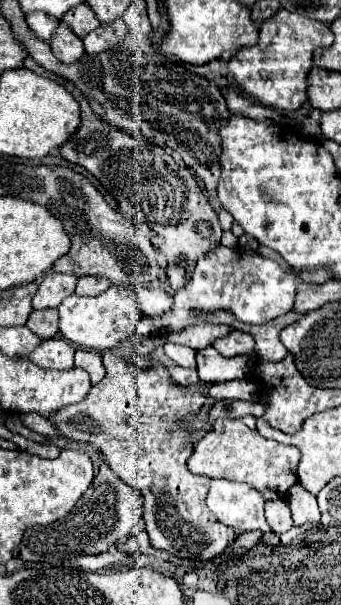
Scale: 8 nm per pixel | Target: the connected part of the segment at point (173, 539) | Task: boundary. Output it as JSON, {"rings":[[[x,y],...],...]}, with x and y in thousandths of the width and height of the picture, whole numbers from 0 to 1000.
{"rings":[[[305,583],[299,597],[311,607],[311,626],[276,636],[235,666],[158,679],[141,696],[182,716],[182,722],[252,729],[252,732],[270,732],[282,742],[293,742],[323,775],[364,798],[387,802],[416,818],[422,841],[428,841],[422,861],[428,861],[428,874],[434,874],[440,898],[452,907],[493,911],[504,917],[522,917],[557,927],[610,927],[610,924],[639,921],[692,891],[692,881],[686,874],[651,868],[604,838],[598,825],[616,805],[616,792],[551,779],[545,762],[563,752],[551,709],[516,702],[522,689],[581,679],[592,673],[598,653],[587,646],[545,646],[528,636],[516,636],[499,626],[493,613],[463,600],[440,603],[440,613],[416,613],[416,607],[375,603],[358,593],[334,590],[328,583]]]}

